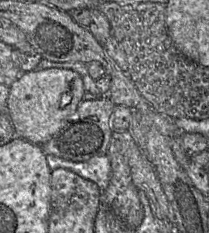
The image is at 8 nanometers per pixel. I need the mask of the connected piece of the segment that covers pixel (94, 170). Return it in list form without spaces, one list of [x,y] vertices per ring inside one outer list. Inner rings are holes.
[[[48,154],[46,161],[51,171],[58,168],[68,169],[84,179],[94,182],[101,193],[109,184],[111,164],[107,154],[94,156],[84,162],[73,162]]]

